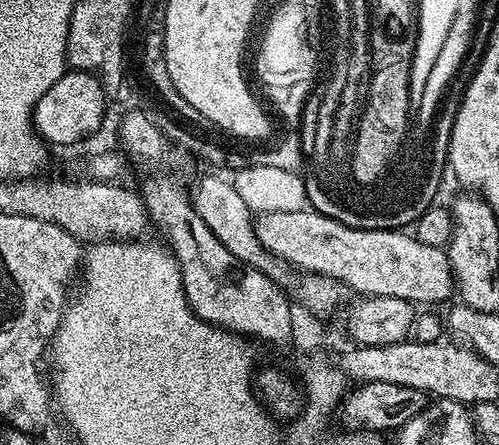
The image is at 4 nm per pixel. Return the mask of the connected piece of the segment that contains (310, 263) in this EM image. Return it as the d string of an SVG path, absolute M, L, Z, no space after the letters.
M311 207L297 211L260 213L254 218L257 239L273 255L279 256L303 273L320 273L346 286L352 294L363 297L396 297L410 301L416 307L435 307L453 293L451 264L440 246L419 240L418 236L400 229L354 229Z

